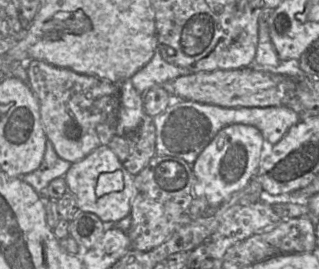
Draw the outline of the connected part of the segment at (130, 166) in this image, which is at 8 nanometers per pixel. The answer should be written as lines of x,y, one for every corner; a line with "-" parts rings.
146,115
133,131
125,135
115,135
109,147
128,172
136,176
156,155
154,118

